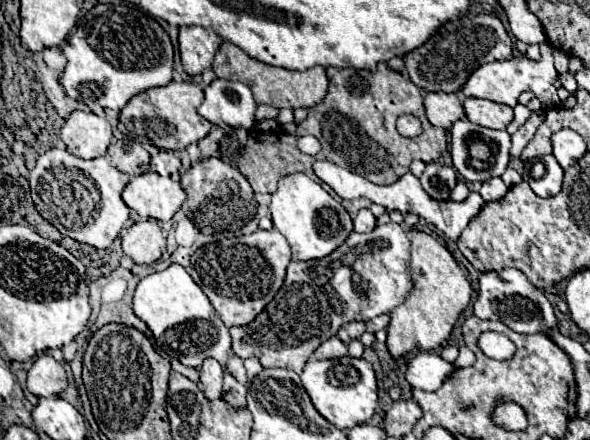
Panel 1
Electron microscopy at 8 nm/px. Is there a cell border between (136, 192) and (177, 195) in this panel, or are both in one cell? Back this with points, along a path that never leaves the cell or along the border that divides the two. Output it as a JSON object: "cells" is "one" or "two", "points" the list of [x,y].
{"cells":"one","points":[[156,195]]}

